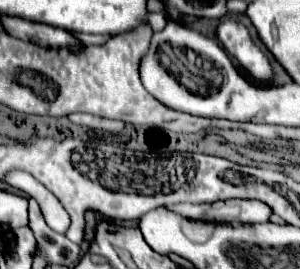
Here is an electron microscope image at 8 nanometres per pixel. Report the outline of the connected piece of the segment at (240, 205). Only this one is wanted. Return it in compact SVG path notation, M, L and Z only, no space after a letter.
M228 199L206 205L180 203L180 205L170 205L170 209L190 219L214 221L214 223L266 223L272 215L270 207L266 207L266 203L256 199Z

